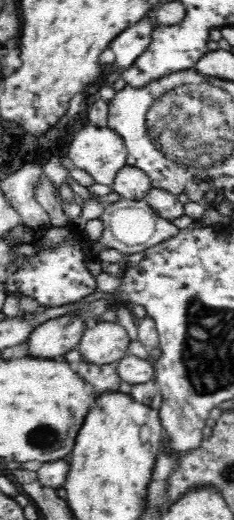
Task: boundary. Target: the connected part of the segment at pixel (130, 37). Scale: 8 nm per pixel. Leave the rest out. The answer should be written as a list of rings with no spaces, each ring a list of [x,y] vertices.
[[[143,16],[135,25],[127,27],[121,35],[117,35],[109,43],[109,47],[113,49],[116,55],[115,69],[118,66],[123,71],[149,47],[153,27],[155,27],[155,24],[151,22],[151,17]]]

